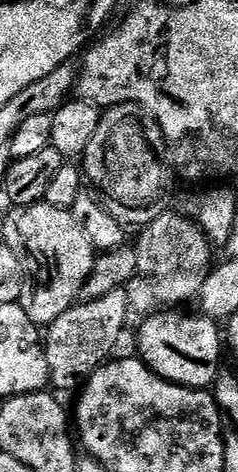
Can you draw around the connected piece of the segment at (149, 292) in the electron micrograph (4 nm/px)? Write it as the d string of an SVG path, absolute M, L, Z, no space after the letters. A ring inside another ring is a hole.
M166 210L140 229L141 237L135 243L135 274L127 285L129 311L134 317L148 318L166 310L177 310L184 300L196 301L200 297L203 282L207 282L215 264L214 253L196 223L186 220L176 216L173 210Z

